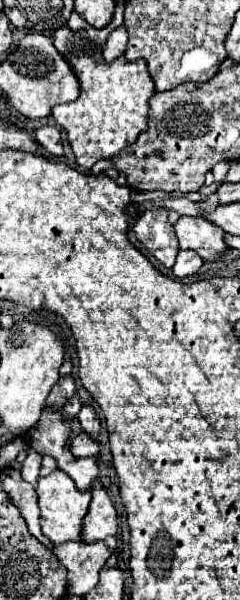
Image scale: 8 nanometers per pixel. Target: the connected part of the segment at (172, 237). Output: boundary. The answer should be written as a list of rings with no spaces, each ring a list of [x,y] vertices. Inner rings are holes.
[[[164,208],[146,210],[134,224],[134,234],[140,244],[166,268],[172,268],[178,254],[178,238],[174,226],[168,222]]]

